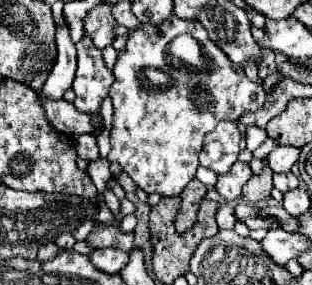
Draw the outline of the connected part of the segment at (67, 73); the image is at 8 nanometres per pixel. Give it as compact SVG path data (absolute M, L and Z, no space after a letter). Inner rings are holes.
M63 17L63 21L57 25L57 61L53 71L49 73L47 83L43 85L43 93L49 99L55 99L57 91L67 91L71 89L71 79L75 77L75 63L77 63L77 53L75 53L75 43L71 41L71 33L69 33L69 23Z

